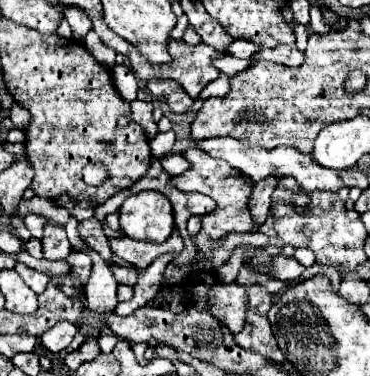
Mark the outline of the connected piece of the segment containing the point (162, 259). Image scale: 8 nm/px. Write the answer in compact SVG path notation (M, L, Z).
M172 253L161 254L155 258L153 264L149 264L145 270L139 272L139 278L137 278L137 284L133 286L135 288L135 296L129 300L129 302L123 302L123 304L117 304L115 308L115 314L119 316L129 316L133 314L139 306L145 306L147 302L151 302L161 284L163 284L163 272L167 268L167 264L173 262L175 256Z

